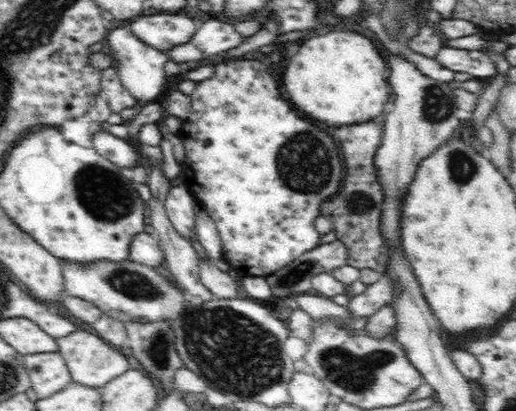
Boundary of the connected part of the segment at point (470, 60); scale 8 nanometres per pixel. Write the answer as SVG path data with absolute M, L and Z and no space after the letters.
M444 46L433 61L453 72L467 72L477 78L493 78L497 75L494 59L482 50L464 50Z

